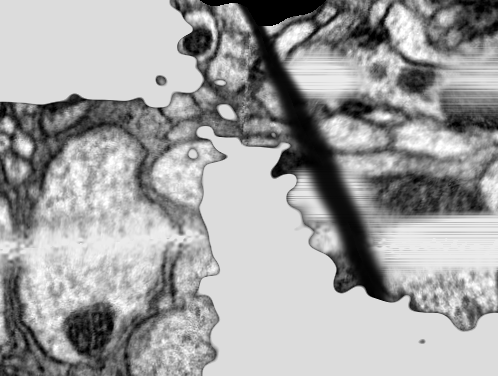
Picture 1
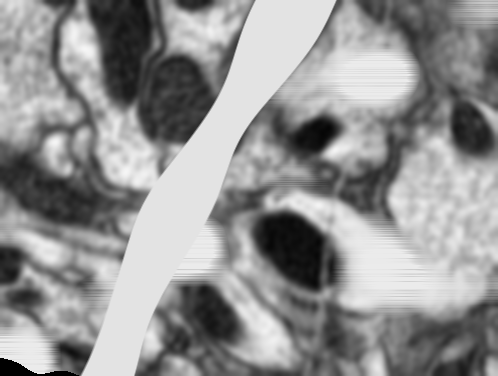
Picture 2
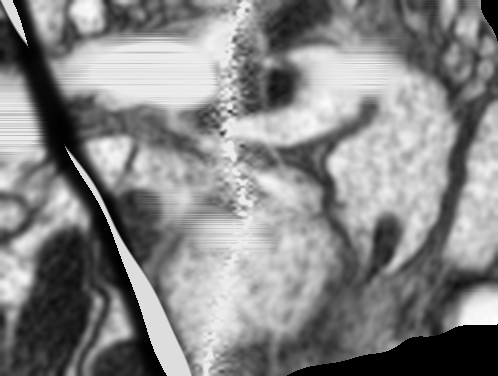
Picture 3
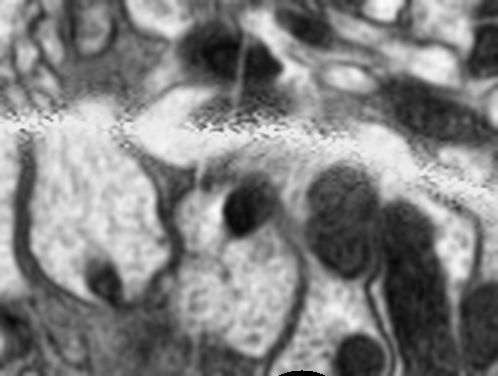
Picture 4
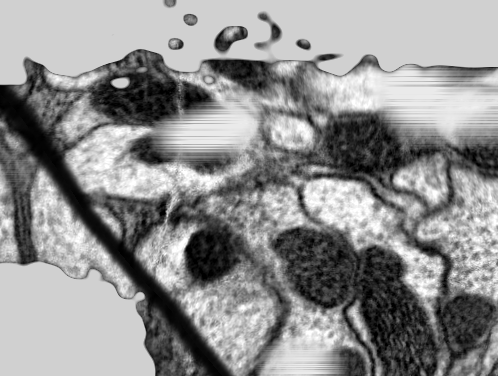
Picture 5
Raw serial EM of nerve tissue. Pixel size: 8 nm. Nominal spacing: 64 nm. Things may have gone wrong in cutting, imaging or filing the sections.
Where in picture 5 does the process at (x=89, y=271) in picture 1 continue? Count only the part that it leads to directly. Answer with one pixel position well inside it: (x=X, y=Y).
(x=99, y=260)

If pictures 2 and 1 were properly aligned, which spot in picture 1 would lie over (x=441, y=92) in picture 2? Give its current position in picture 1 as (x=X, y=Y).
(x=115, y=356)

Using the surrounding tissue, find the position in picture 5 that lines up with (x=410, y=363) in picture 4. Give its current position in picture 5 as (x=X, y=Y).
(x=389, y=364)

